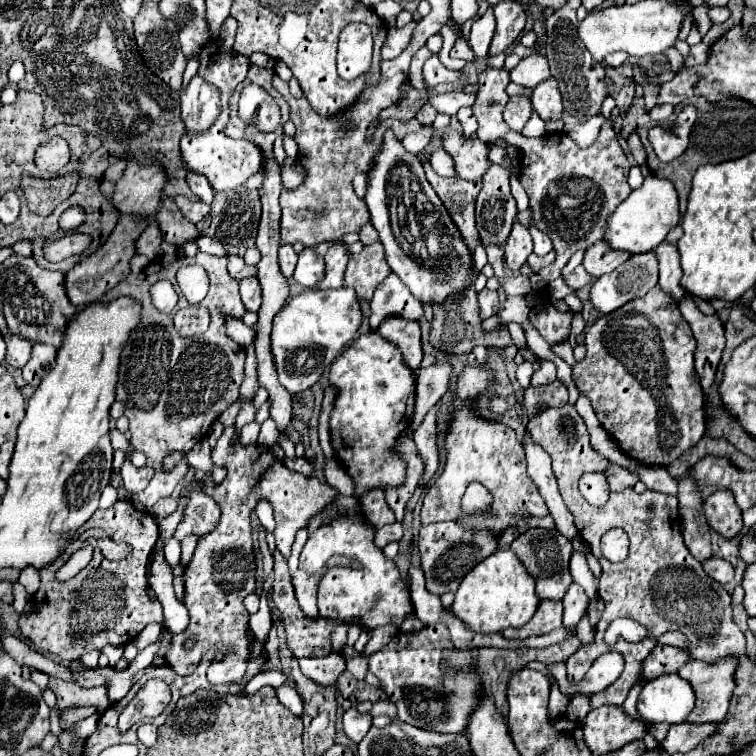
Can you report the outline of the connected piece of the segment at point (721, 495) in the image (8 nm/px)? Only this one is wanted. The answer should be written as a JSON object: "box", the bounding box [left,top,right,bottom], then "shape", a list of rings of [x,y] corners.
{"box":[704,491,742,541],"shape":[[[716,491],[704,499],[704,515],[710,529],[732,541],[742,531],[742,511],[738,509],[732,491]]]}

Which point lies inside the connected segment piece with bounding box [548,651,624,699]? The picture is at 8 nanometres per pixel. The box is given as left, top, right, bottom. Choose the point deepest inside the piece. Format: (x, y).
(606, 670)

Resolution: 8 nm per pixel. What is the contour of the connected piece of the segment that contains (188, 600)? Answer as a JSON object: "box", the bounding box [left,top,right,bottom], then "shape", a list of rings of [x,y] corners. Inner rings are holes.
{"box":[166,427,338,675],"shape":[[[226,427],[222,431],[216,447],[212,449],[212,461],[214,465],[220,465],[228,471],[226,479],[214,489],[212,495],[220,505],[222,515],[216,529],[198,539],[196,551],[184,569],[182,603],[190,613],[190,625],[180,637],[172,639],[166,655],[166,663],[178,675],[194,673],[200,657],[216,643],[232,645],[236,655],[250,655],[250,637],[246,635],[250,613],[246,611],[242,601],[246,595],[256,591],[256,565],[250,525],[250,515],[256,509],[256,503],[260,499],[266,499],[272,505],[276,519],[276,548],[287,560],[296,531],[308,527],[308,519],[330,505],[334,501],[334,495],[338,493],[334,487],[318,479],[290,471],[268,447],[262,447],[258,443],[242,445],[240,431],[236,427]],[[190,637],[196,637],[198,643],[194,645],[194,649],[184,651],[182,645]]]}

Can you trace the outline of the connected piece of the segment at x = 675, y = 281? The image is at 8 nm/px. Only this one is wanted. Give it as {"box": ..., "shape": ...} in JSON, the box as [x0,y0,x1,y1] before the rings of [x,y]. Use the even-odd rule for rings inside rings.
{"box":[654,241,686,299],"shape":[[[664,241],[660,243],[660,247],[654,249],[654,255],[658,259],[658,267],[660,267],[660,281],[658,285],[668,291],[674,299],[680,299],[686,295],[686,291],[680,287],[680,277],[682,277],[682,267],[680,267],[680,259],[678,259],[678,247]]]}

